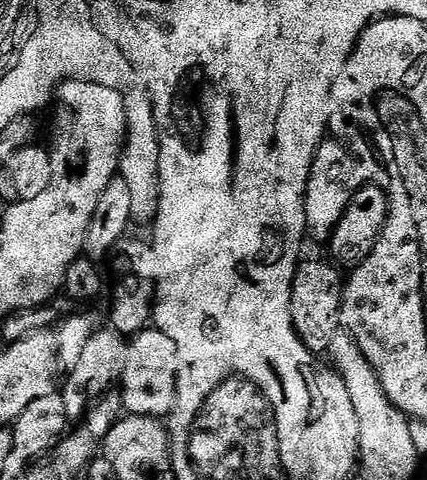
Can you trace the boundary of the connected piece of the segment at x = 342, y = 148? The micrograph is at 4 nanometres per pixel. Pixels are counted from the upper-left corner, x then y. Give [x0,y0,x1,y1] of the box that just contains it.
[307,139,369,243]

